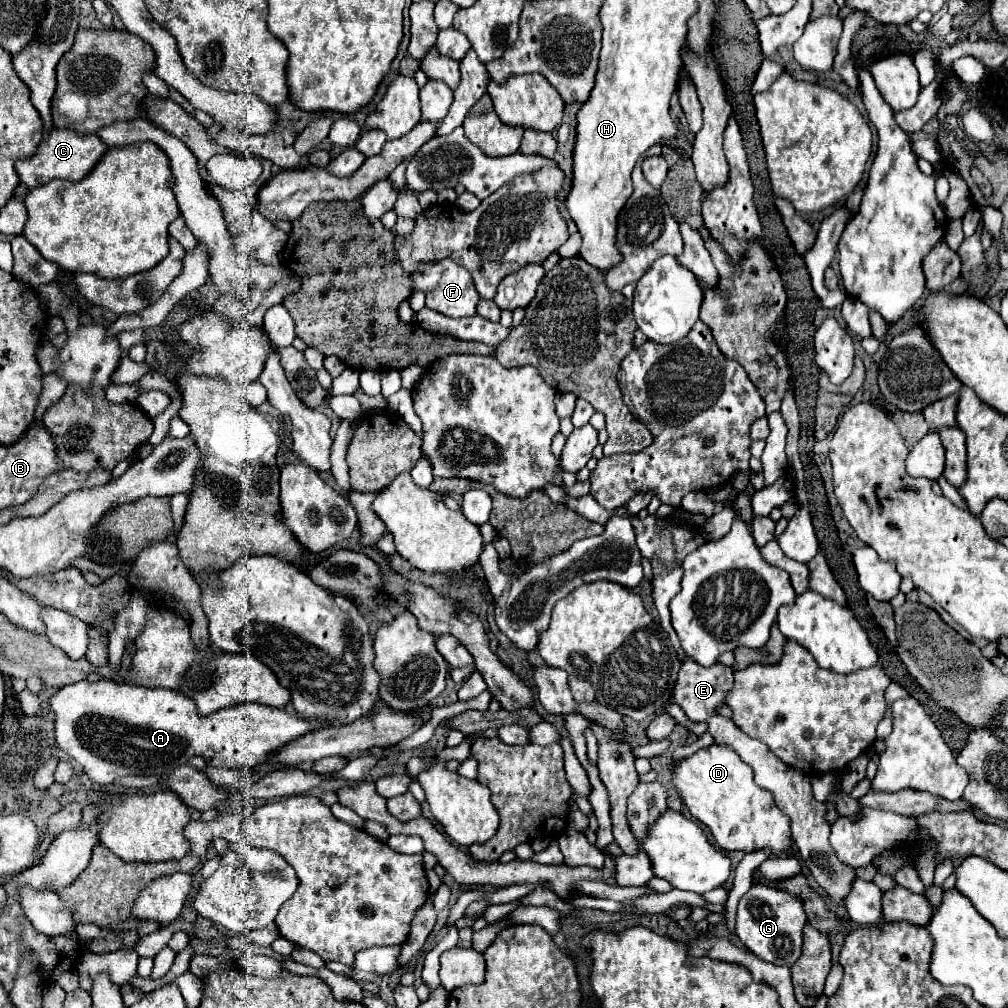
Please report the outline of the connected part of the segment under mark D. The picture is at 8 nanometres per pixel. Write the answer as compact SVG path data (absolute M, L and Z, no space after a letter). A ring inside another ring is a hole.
M712 744L672 764L670 782L690 814L710 828L722 850L752 852L768 848L772 856L782 856L790 850L790 820L776 808L772 794L754 784L752 768L732 748Z

